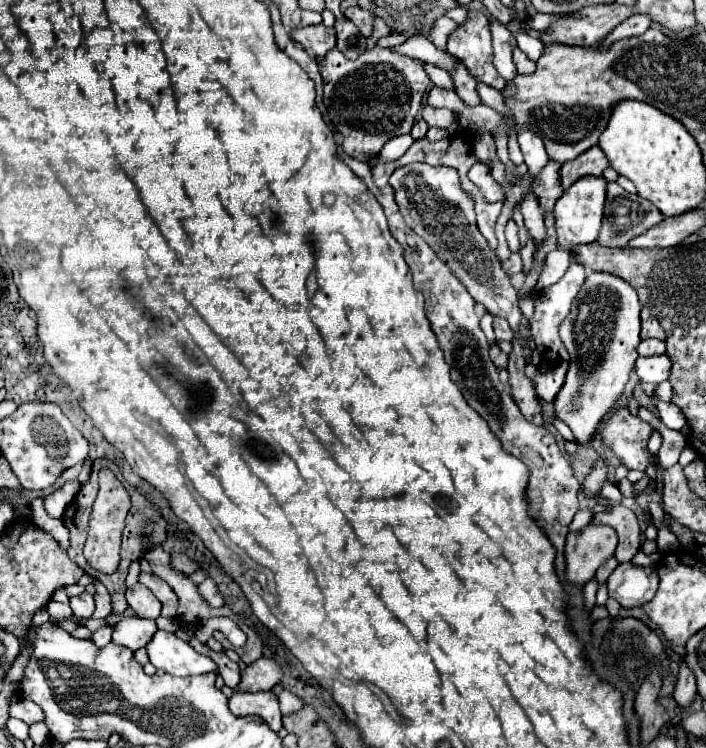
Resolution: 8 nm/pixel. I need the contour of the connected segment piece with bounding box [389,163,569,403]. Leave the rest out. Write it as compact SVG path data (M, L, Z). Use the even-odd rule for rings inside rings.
M411 163L395 169L389 183L395 189L395 201L401 209L401 215L405 217L405 223L431 245L431 249L441 257L441 261L449 265L453 275L467 287L469 295L477 303L481 303L491 315L497 315L509 321L511 329L515 331L523 345L527 377L537 383L535 387L537 395L543 401L553 403L565 383L569 363L561 361L549 373L539 373L537 367L529 361L531 350L519 329L521 311L517 303L517 291L511 285L509 275L503 271L495 251L489 249L487 241L479 233L475 223L473 199L463 193L457 171L449 167L431 167L427 163Z

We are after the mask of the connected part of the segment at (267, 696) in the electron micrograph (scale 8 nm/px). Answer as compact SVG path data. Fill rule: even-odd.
M235 691L229 699L229 709L237 717L245 715L259 715L269 729L279 731L281 725L281 711L279 701L273 691L261 691L261 693L239 693Z

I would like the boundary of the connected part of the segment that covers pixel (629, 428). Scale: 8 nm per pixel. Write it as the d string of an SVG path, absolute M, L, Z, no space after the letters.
M615 405L609 419L603 423L599 437L627 469L645 471L651 463L659 467L657 457L647 451L651 433L653 427L631 415L627 405Z

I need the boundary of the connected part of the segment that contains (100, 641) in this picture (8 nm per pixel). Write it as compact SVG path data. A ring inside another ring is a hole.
M101 627L99 631L95 631L91 635L91 641L97 645L97 647L105 647L107 643L111 643L111 627Z

